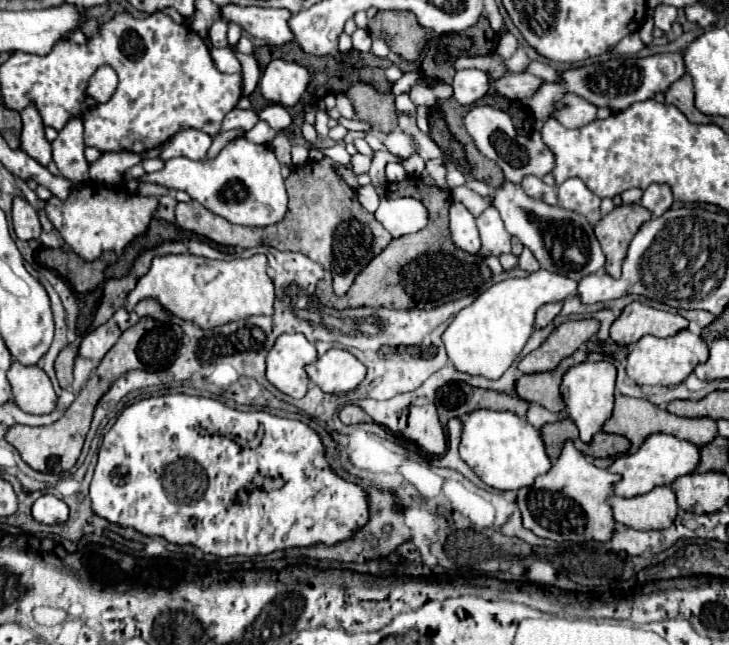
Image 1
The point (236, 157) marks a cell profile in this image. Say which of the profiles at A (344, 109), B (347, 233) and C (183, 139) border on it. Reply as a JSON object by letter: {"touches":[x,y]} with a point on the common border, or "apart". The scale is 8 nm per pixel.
{"A":"apart","B":{"touches":[240,224]},"C":{"touches":[185,157]}}

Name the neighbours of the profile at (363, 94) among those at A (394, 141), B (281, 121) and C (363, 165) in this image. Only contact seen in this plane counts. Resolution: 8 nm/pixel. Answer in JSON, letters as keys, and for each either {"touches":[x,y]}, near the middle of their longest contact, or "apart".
{"A":{"touches":[390,132]},"B":"apart","C":"apart"}

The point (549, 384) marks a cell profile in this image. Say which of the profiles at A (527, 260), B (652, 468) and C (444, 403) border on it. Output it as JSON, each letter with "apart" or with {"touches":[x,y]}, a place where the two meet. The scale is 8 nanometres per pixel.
{"A":"apart","B":"apart","C":{"touches":[521,398]}}

